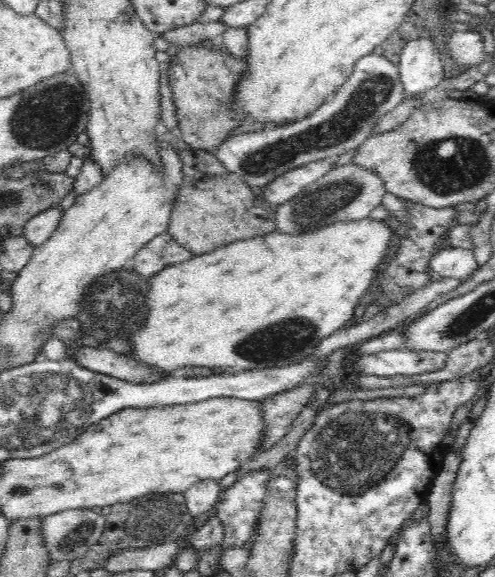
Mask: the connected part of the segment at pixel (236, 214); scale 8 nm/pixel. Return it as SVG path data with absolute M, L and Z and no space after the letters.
M192 148L178 153L183 162L184 182L180 194L176 194L167 231L180 246L194 255L203 255L236 240L274 232L275 206L257 197L249 184L228 170L216 155Z

